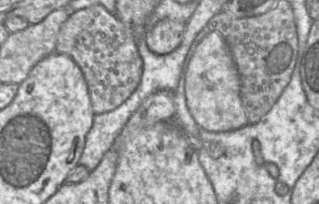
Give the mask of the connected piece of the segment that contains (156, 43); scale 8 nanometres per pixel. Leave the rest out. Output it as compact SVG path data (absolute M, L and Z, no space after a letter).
M170 19L155 22L144 36L148 49L158 55L172 52L181 44L185 26L183 22Z

